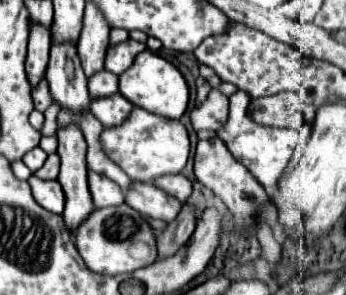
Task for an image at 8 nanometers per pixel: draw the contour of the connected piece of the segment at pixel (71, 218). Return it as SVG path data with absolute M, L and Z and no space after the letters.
M70 123L56 131L58 155L62 159L58 181L66 193L64 221L72 231L76 229L92 211L92 195L88 191L88 167L86 167L86 141L78 125Z

